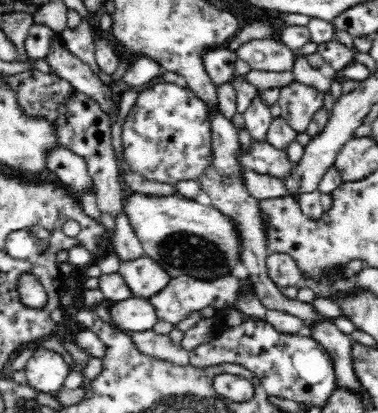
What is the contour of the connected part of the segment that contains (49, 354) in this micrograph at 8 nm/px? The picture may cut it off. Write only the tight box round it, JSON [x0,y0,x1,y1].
[24,348,70,393]

